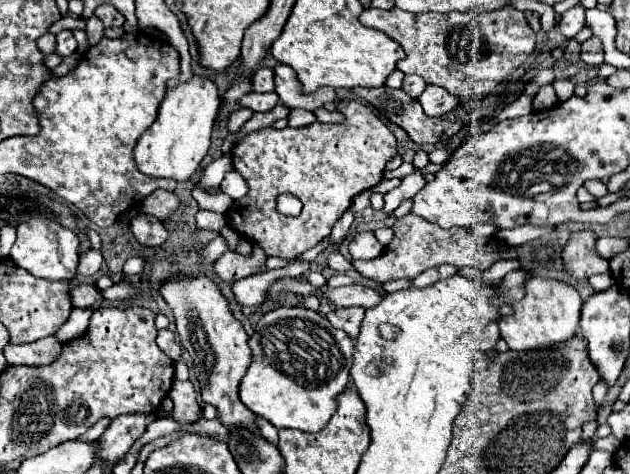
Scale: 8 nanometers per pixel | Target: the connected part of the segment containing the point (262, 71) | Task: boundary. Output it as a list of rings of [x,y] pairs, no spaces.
[[[259,68],[255,74],[253,74],[253,92],[273,92],[275,90],[275,72],[273,68]]]

